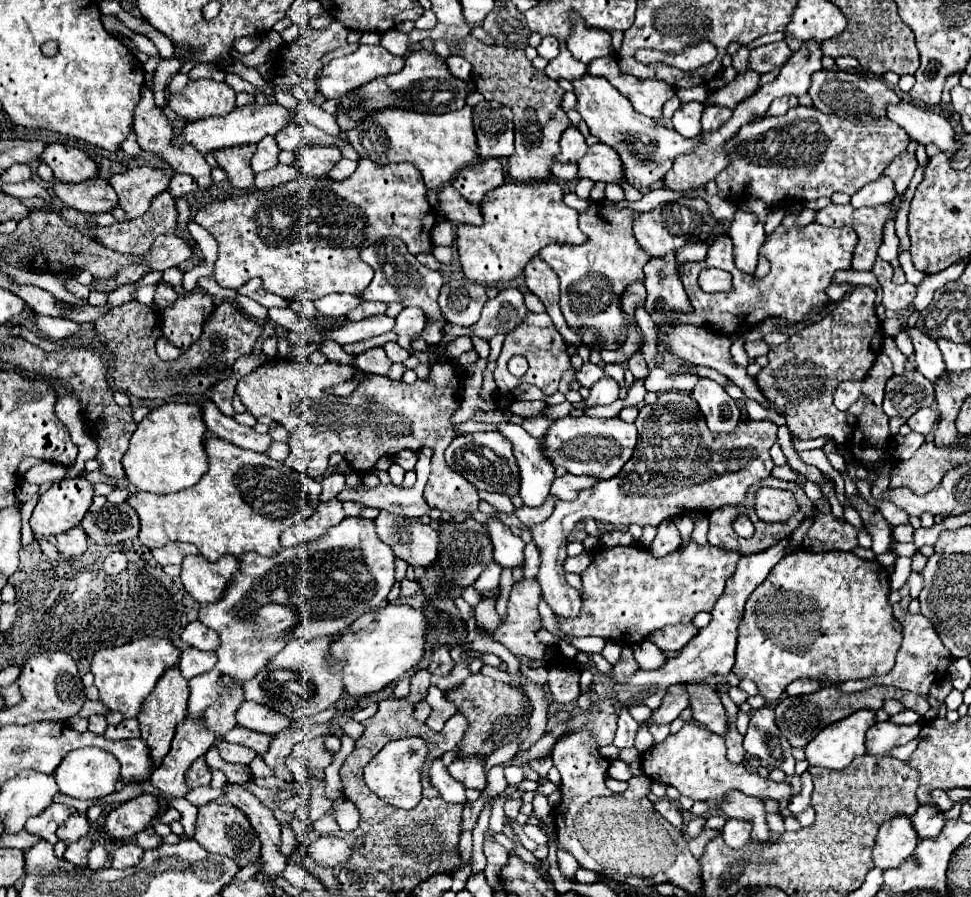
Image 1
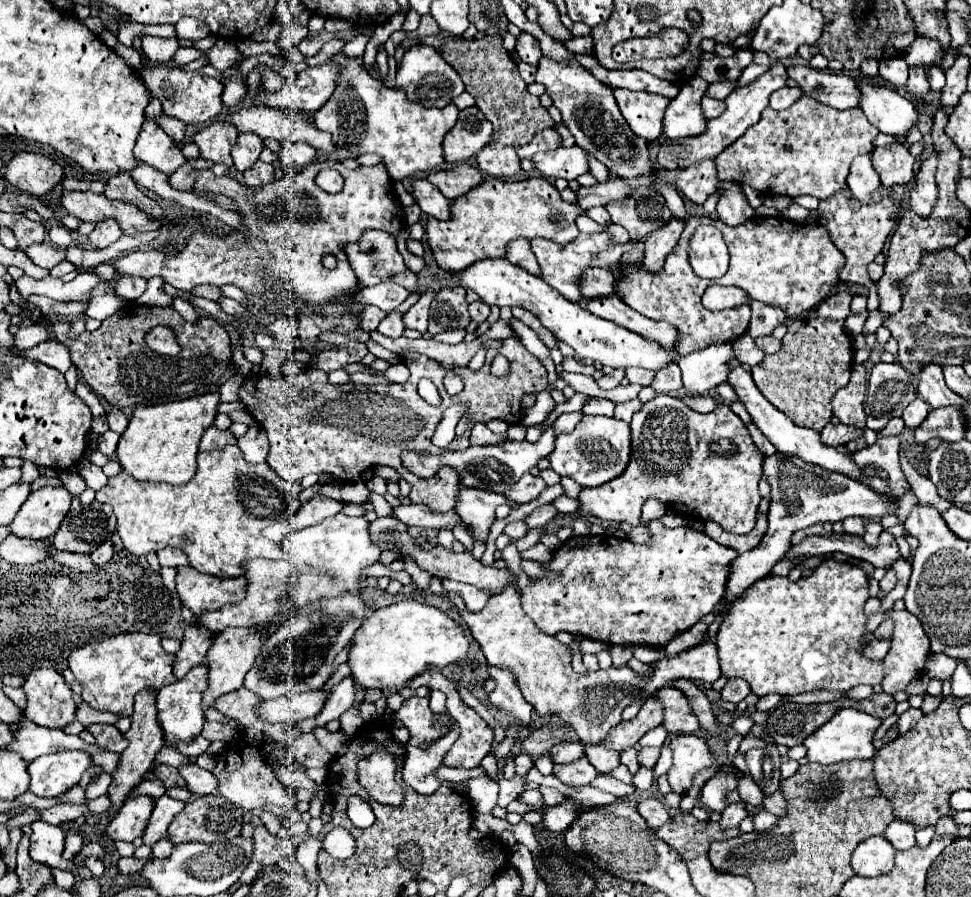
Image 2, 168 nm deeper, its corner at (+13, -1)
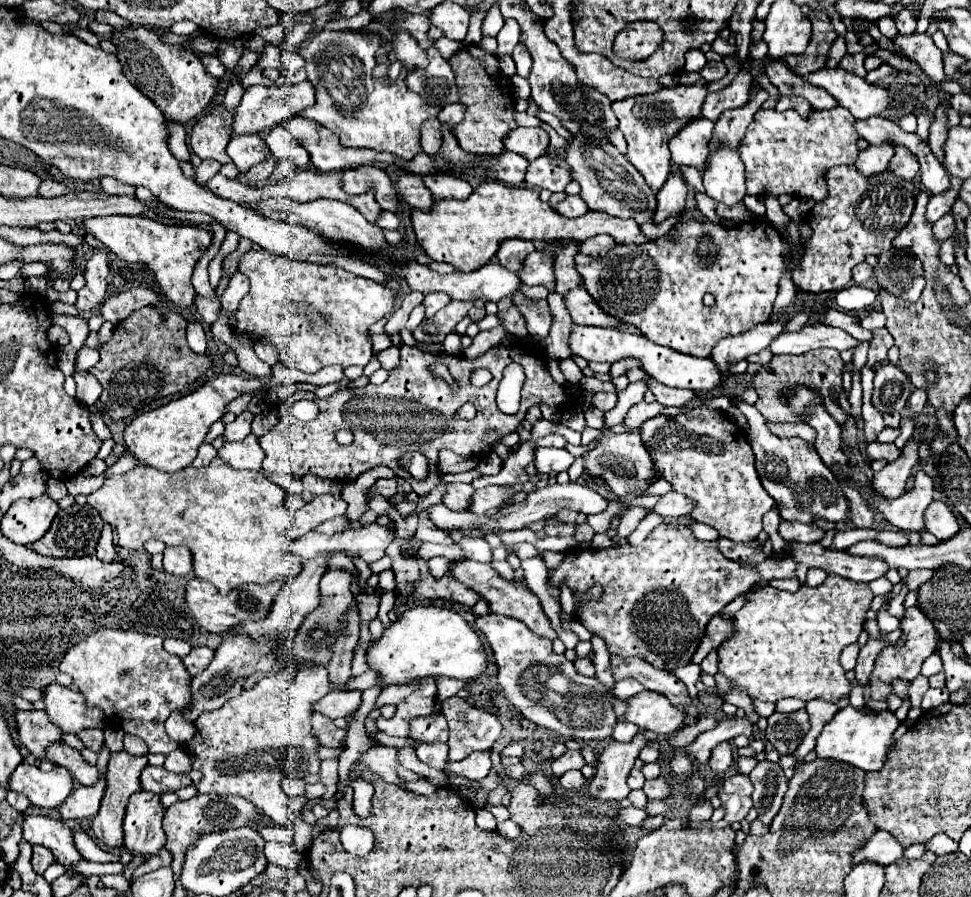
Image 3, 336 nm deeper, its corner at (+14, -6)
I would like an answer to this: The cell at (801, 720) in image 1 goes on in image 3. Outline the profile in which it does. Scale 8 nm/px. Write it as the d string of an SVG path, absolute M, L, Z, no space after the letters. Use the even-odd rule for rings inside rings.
M804 709L790 715L774 713L768 717L766 739L768 743L774 745L776 751L780 751L780 755L788 755L796 751L808 729L810 729L810 717Z

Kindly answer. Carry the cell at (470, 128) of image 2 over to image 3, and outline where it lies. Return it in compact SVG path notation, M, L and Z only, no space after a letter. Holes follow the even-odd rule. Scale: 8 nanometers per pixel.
M430 119L430 123L424 123L422 127L422 149L430 155L430 157L438 157L436 153L440 153L442 147L442 123L438 119Z

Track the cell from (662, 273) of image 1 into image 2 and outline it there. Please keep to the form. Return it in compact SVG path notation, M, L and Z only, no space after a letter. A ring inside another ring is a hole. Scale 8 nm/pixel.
M671 216L671 222L667 222L667 226L661 226L659 230L655 230L655 234L647 234L643 258L645 270L659 270L663 266L667 254L677 246L681 230L681 220L677 216Z

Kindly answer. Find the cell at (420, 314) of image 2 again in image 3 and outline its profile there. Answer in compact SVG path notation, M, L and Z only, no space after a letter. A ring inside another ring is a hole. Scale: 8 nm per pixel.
M428 293L428 295L424 295L424 301L422 301L422 305L426 307L426 319L430 317L430 315L434 315L436 311L440 311L442 307L446 307L446 303L450 303L450 297L448 295L442 295L442 293Z

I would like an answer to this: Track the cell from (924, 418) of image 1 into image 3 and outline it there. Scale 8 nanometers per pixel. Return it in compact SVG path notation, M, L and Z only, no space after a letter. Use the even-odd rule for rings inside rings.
M914 389L914 393L912 393L910 399L908 399L908 407L910 407L910 411L912 411L914 415L920 415L920 413L924 411L924 407L926 407L926 391Z

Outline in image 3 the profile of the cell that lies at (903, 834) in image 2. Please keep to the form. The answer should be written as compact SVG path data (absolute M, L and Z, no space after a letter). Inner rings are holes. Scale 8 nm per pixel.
M876 831L876 835L854 853L854 863L860 863L862 859L890 865L896 859L900 859L904 853L904 847L888 833L888 831Z

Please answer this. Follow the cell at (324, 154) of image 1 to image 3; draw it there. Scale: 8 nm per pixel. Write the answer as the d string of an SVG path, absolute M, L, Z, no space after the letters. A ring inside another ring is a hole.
M276 125L276 127L266 135L264 141L266 141L268 149L272 151L272 155L274 155L278 161L290 159L290 161L294 161L300 169L306 169L306 167L310 165L308 151L306 151L282 125Z

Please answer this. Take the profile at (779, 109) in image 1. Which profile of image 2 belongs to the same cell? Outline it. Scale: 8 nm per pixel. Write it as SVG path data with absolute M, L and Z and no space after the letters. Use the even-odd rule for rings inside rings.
M783 86L783 88L775 90L775 94L771 96L769 106L775 108L775 110L785 110L785 108L789 108L791 104L795 104L795 102L801 98L801 94L803 94L803 92L799 90L799 86L793 86L793 88Z

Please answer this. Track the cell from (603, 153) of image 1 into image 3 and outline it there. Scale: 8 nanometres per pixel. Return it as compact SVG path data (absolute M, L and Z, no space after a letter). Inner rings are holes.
M542 155L540 159L534 159L528 165L526 181L538 189L564 191L566 185L572 181L572 171L566 163L562 163L562 161L554 163L548 155Z

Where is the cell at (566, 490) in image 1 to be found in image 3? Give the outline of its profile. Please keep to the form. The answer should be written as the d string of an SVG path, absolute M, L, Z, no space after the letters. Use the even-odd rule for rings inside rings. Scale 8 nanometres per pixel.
M490 485L484 489L478 489L474 493L474 499L470 501L470 509L472 513L486 513L488 509L496 509L500 505L504 505L506 501L512 501L516 495L514 487L500 487L500 485Z

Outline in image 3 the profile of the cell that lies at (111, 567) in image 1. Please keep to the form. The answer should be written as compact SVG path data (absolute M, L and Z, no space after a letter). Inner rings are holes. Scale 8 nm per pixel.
M104 525L104 529L102 529L102 537L98 541L96 557L100 561L104 561L104 563L112 563L116 559L116 549L112 545L112 529L110 529L110 525Z

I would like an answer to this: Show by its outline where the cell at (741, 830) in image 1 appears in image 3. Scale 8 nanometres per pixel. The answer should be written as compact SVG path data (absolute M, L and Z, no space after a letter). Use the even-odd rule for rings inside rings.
M734 775L734 777L726 777L724 785L718 791L718 797L724 805L726 811L726 821L734 823L734 821L742 821L748 811L752 809L752 783L748 779L748 775Z

